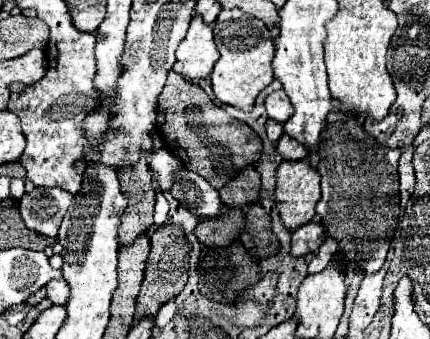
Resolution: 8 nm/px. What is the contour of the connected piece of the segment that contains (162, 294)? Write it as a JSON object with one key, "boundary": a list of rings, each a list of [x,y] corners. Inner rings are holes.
{"boundary":[[[156,192],[156,210],[154,210],[154,224],[162,226],[150,236],[150,258],[146,262],[146,272],[144,280],[140,286],[140,294],[136,298],[136,314],[134,322],[140,322],[142,318],[152,318],[164,306],[168,300],[176,298],[188,278],[188,254],[190,254],[190,244],[184,240],[182,230],[178,226],[166,224],[168,220],[168,202],[162,196],[162,192]],[[166,224],[166,226],[164,226]]]}

